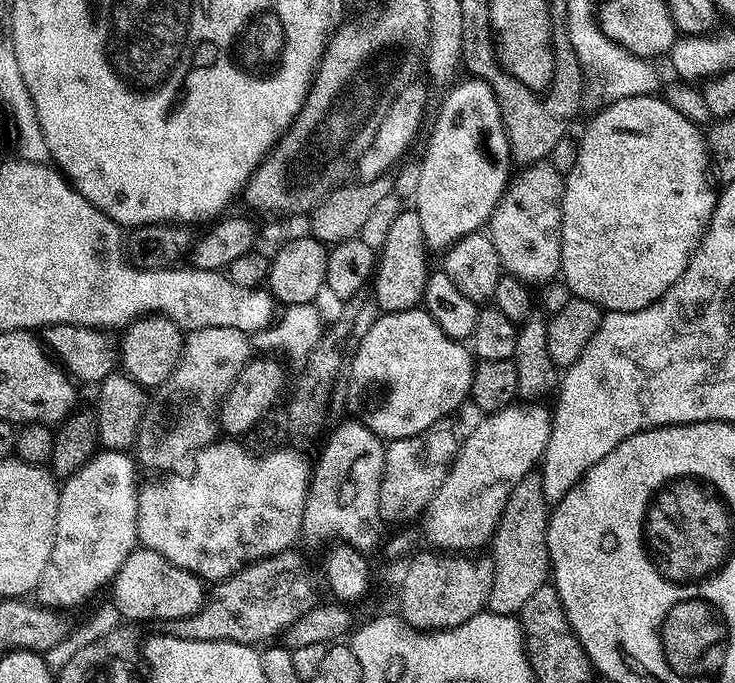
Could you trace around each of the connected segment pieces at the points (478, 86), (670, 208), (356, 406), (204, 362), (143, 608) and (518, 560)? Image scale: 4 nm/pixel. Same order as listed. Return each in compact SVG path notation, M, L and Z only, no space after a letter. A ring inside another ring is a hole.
M467 79L445 98L436 116L436 125L428 136L420 177L416 180L414 211L422 222L424 242L432 250L447 250L463 236L480 232L492 217L492 211L510 183L508 164L512 160L512 145L508 141L508 131L504 128L496 95L485 80Z
M659 95L650 96L622 96L613 99L593 118L584 132L584 137L578 140L578 162L574 162L574 170L566 174L564 181L564 197L562 198L562 222L560 223L560 272L562 280L568 283L573 297L589 300L599 304L601 309L608 312L633 312L650 306L686 270L690 258L696 253L700 240L708 230L708 223L716 209L718 199L717 189L712 189L708 181L710 172L710 149L706 143L706 136L701 125L688 120L678 110L668 105Z
M417 306L406 310L405 312L386 312L377 315L376 321L370 326L370 330L366 330L366 338L362 338L362 342L358 346L358 350L352 359L352 365L348 371L348 395L346 397L346 408L349 413L353 412L355 419L361 424L365 424L367 428L375 434L383 438L385 441L392 441L402 438L410 438L424 432L427 427L434 425L444 417L451 417L455 408L459 406L463 400L469 399L472 391L472 370L474 367L474 357L467 347L459 340L451 340L442 330L442 326L438 326L438 322L434 322L434 318L430 318L430 314L425 312L423 307Z
M230 326L191 329L185 335L184 355L181 356L179 364L168 381L155 389L148 407L144 410L140 434L134 445L135 455L141 461L150 459L156 440L160 444L169 444L172 448L179 444L203 446L213 443L217 439L220 403L253 352L249 333L242 330L234 330Z
M143 546L136 547L126 558L126 562L122 562L116 576L110 581L111 588L111 604L120 611L121 617L128 622L180 620L197 612L206 599L205 581L182 570L182 566L174 566L174 562L162 558L162 554Z
M533 470L514 486L500 515L496 533L490 541L490 555L494 566L492 589L488 595L487 611L503 616L516 616L520 607L542 585L549 583L548 518L550 505L542 490L539 471Z

